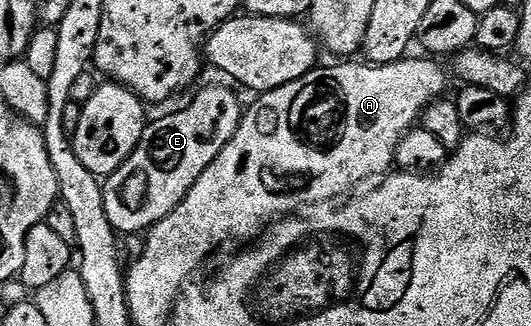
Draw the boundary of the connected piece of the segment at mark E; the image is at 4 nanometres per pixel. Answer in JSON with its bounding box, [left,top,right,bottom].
[102,84,245,234]

